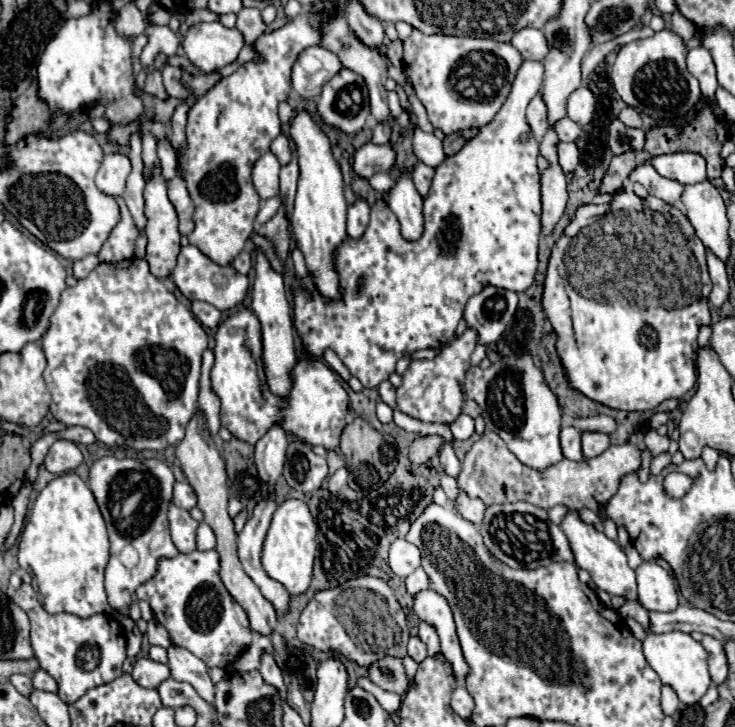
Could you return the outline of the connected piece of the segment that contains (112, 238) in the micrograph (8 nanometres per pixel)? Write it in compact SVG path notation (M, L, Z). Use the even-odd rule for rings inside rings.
M116 198L116 202L120 206L120 220L98 252L100 262L120 262L132 258L136 252L136 240L142 236L142 230L134 224L124 200Z

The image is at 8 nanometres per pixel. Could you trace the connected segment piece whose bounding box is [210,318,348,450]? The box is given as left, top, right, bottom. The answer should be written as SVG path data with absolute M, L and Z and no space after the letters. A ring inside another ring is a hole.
M230 318L224 320L216 332L214 348L214 366L210 372L212 392L220 398L220 422L222 426L238 440L256 444L274 422L282 422L284 430L290 436L306 444L322 444L326 450L338 450L342 428L346 426L348 414L348 394L342 388L336 372L332 372L322 360L300 360L292 372L294 388L290 400L282 402L280 398L264 398L262 382L256 372L256 364L250 356L250 350L242 344L244 330L232 330Z

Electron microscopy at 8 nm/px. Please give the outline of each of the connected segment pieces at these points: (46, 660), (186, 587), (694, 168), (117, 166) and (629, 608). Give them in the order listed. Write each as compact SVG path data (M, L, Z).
M22 584L16 590L14 602L26 610L32 624L30 640L40 668L44 668L58 682L58 696L66 704L76 702L90 688L112 682L122 674L122 662L126 660L126 632L114 616L94 614L84 620L66 612L48 614L30 584Z
M194 550L190 554L178 554L176 558L162 560L156 576L140 584L136 590L138 598L150 604L154 618L168 630L172 642L190 650L208 668L228 668L246 650L254 634L248 624L248 614L230 596L218 570L218 552Z
M680 152L680 154L664 154L650 160L656 172L664 178L678 180L680 184L696 184L706 178L706 160L700 154Z
M108 154L96 174L96 186L108 196L122 196L126 178L130 174L130 160L124 154Z
M638 600L622 604L622 606L618 608L618 614L620 614L620 616L630 616L630 618L638 620L644 628L646 628L646 624L648 624L648 610L646 610Z

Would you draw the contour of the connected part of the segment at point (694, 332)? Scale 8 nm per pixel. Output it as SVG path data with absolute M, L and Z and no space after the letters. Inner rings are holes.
M632 190L614 196L610 206L606 206L606 212L604 206L592 204L576 208L570 224L564 228L562 238L552 250L542 294L542 310L556 332L556 350L572 388L594 402L626 412L654 410L668 398L682 398L696 384L692 344L696 342L700 326L710 324L710 290L712 284L706 268L704 244L694 234L688 218L678 208L666 204L656 196L648 196L642 200ZM596 208L602 208L602 218L598 218L598 226L592 226L592 214L598 212ZM608 212L612 212L612 216L616 216L616 212L628 212L628 216L626 220L608 222ZM614 228L618 232L602 232ZM568 258L574 258L572 266Z

